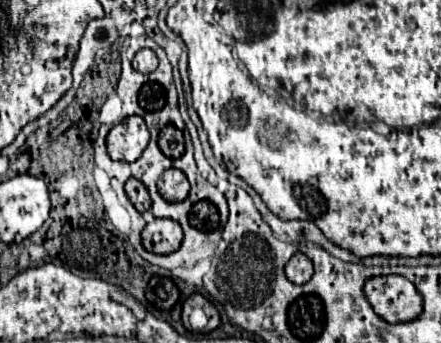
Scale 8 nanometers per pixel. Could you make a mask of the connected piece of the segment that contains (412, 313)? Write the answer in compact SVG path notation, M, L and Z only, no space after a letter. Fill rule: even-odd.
M400 275L368 279L364 293L376 315L388 323L408 323L422 313L422 295Z

